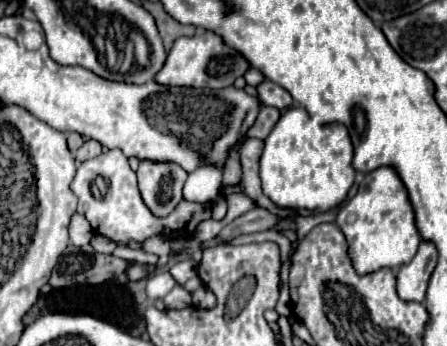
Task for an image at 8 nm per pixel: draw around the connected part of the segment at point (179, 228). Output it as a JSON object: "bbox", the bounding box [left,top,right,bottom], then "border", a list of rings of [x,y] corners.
{"bbox":[72,149,212,243],"border":[[[108,149],[102,155],[80,163],[72,183],[72,191],[78,197],[78,213],[82,213],[90,221],[94,233],[122,243],[130,239],[146,241],[154,235],[162,235],[166,239],[190,239],[198,223],[212,217],[212,203],[192,203],[186,199],[182,199],[176,205],[176,211],[172,211],[172,215],[164,219],[152,215],[152,211],[148,211],[140,197],[136,173],[130,169],[128,159],[120,149]]]}

